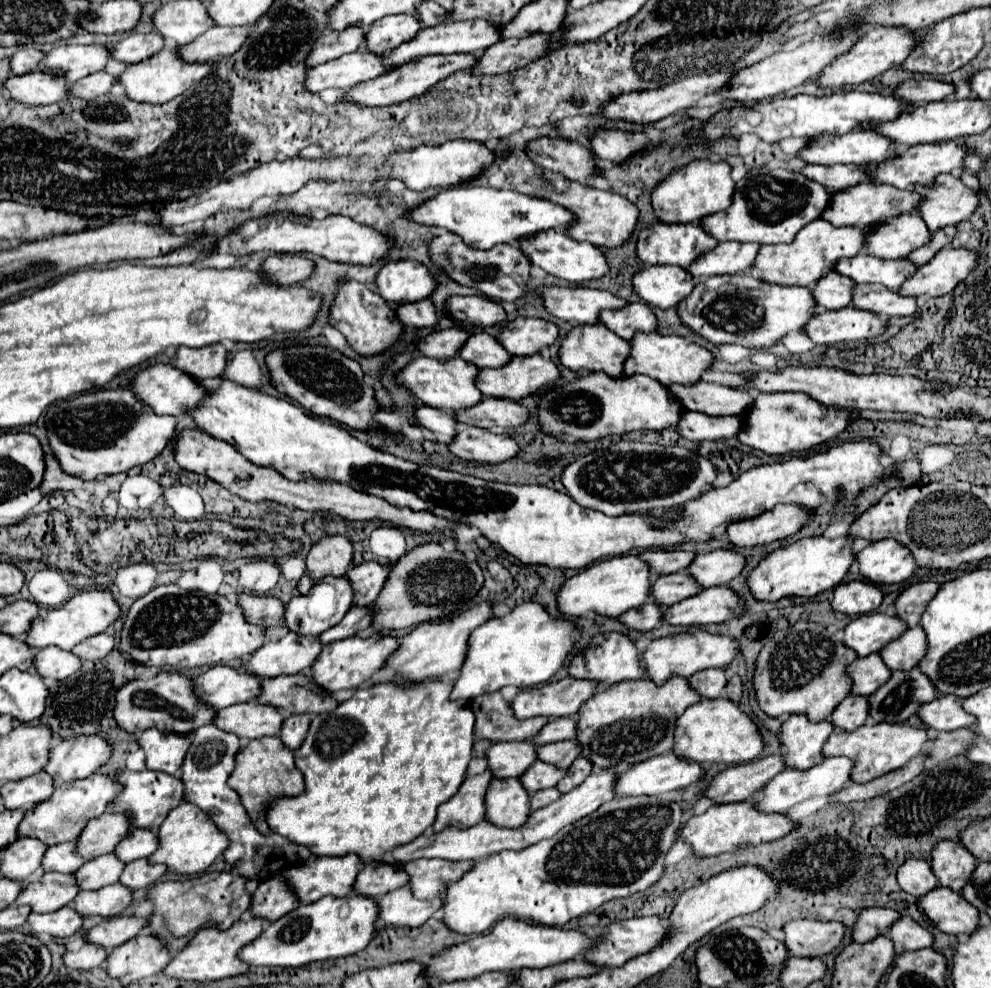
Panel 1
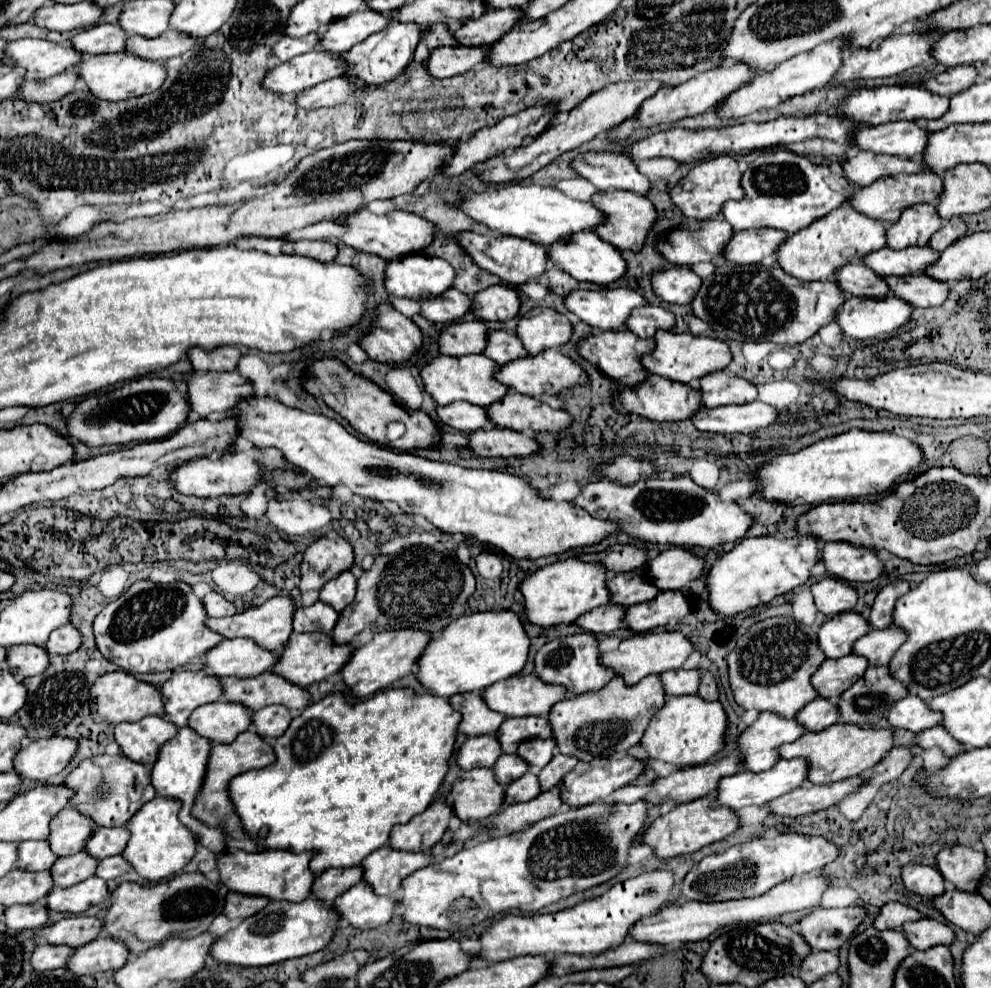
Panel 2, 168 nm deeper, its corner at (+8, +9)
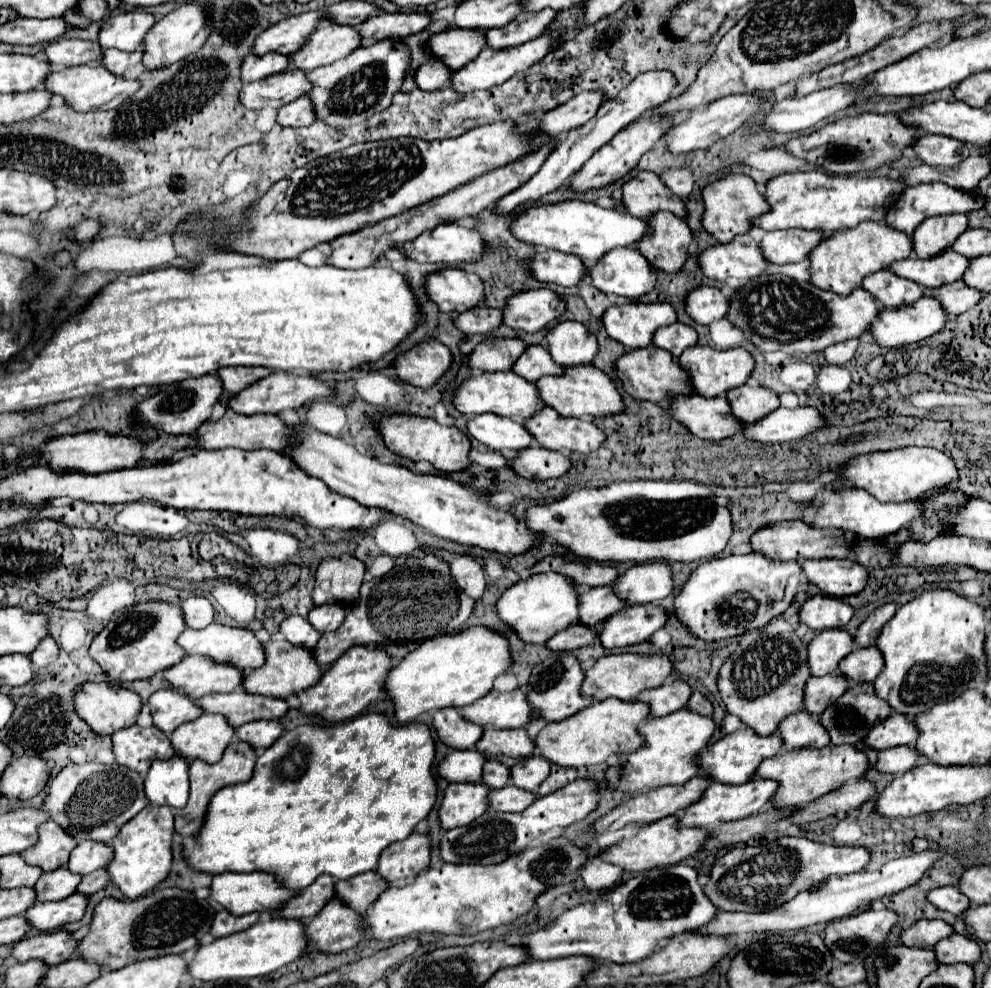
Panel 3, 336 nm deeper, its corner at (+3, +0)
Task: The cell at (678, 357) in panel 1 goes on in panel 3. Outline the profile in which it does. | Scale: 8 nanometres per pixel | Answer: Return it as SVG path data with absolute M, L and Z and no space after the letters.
M691 346L683 352L683 356L677 358L677 364L689 374L689 384L695 394L715 398L723 396L727 390L743 386L749 374L753 372L753 358L743 348L729 348L729 350L717 350L711 346Z

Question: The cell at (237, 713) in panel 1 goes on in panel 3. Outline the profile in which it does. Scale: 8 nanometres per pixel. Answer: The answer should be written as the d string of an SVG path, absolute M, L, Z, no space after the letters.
M203 714L197 720L181 724L171 742L175 750L185 758L199 758L205 762L221 760L225 748L235 738L235 728L225 722L225 716Z

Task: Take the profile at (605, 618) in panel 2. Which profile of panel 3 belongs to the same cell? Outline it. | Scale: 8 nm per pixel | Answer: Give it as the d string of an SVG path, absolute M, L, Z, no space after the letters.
M573 624L565 628L563 632L557 632L553 640L547 642L547 648L553 652L563 652L563 650L575 650L589 646L597 640L597 630L595 628L585 628L585 624Z

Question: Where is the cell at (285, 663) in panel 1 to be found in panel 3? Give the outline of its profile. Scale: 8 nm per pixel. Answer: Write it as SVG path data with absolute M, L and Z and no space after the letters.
M185 656L179 664L165 670L163 676L175 690L183 690L191 698L201 698L211 692L233 692L243 684L245 670L233 668L233 664L213 664L213 660L205 660L205 656Z

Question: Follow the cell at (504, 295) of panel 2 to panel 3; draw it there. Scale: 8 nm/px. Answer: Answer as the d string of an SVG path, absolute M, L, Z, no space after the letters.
M549 288L517 292L503 308L503 326L523 332L537 332L559 320L565 310L565 302Z

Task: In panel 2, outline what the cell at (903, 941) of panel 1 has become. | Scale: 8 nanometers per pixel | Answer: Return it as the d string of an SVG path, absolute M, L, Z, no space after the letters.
M920 919L916 923L906 923L904 935L912 943L912 947L920 951L936 945L952 945L952 941L956 939L954 931L946 923L934 919Z

